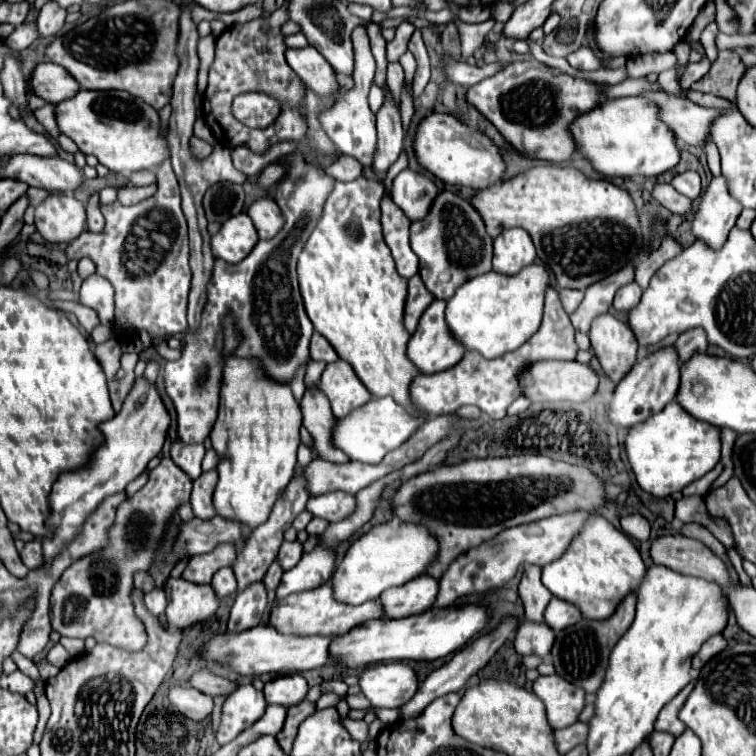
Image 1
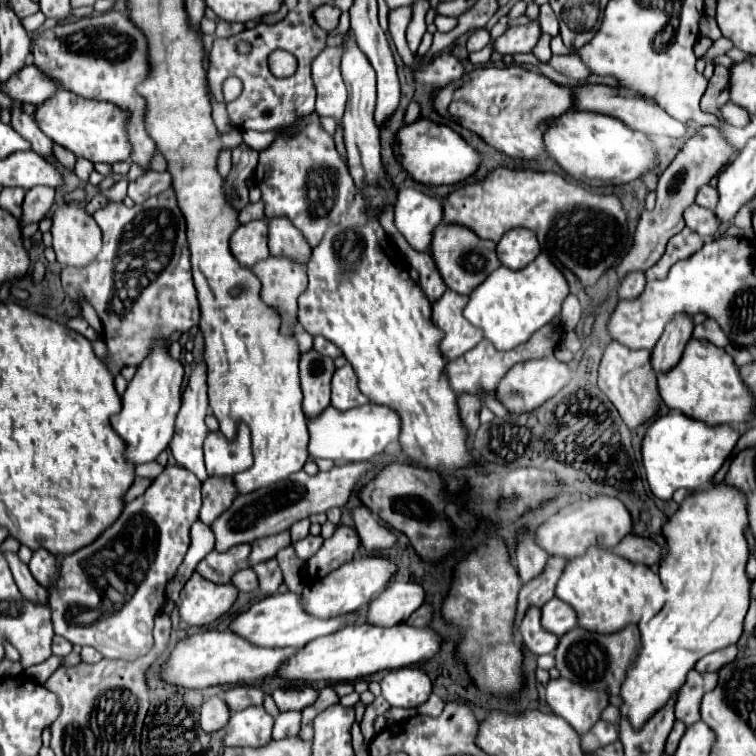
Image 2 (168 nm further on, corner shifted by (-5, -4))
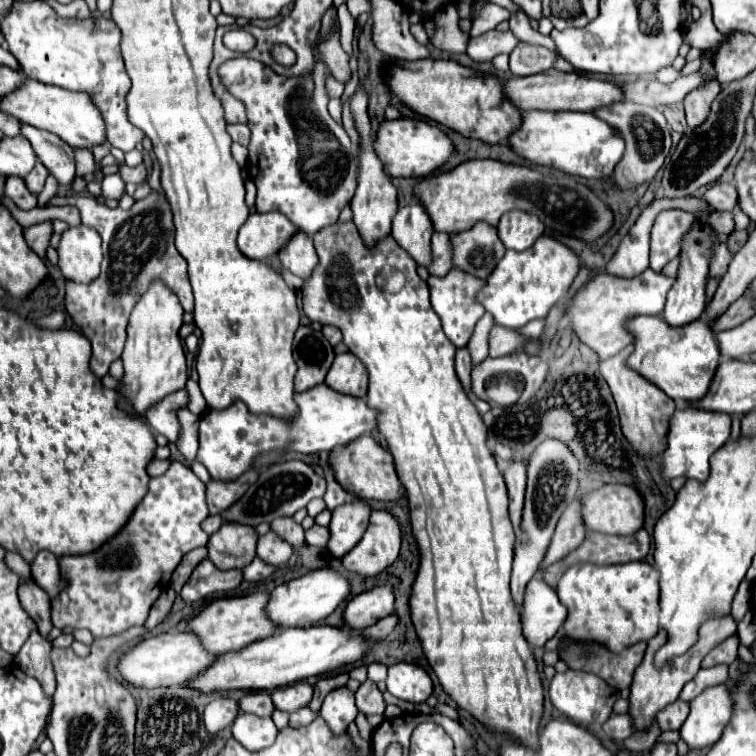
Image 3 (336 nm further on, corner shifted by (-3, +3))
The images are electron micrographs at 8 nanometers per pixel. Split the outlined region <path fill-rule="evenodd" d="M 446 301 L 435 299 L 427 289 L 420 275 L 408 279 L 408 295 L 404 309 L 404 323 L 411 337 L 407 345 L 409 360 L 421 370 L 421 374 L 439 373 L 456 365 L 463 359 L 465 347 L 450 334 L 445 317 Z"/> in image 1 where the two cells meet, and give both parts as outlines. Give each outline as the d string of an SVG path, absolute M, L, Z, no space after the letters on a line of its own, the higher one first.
M415 274L408 279L408 295L404 309L404 323L407 331L412 334L423 312L433 303L434 295L427 289L420 275Z
M434 299L433 303L427 307L419 319L416 331L411 334L407 345L409 360L412 360L414 366L421 370L421 374L439 373L456 365L463 359L465 347L458 343L450 334L450 329L446 324L445 317L446 301Z

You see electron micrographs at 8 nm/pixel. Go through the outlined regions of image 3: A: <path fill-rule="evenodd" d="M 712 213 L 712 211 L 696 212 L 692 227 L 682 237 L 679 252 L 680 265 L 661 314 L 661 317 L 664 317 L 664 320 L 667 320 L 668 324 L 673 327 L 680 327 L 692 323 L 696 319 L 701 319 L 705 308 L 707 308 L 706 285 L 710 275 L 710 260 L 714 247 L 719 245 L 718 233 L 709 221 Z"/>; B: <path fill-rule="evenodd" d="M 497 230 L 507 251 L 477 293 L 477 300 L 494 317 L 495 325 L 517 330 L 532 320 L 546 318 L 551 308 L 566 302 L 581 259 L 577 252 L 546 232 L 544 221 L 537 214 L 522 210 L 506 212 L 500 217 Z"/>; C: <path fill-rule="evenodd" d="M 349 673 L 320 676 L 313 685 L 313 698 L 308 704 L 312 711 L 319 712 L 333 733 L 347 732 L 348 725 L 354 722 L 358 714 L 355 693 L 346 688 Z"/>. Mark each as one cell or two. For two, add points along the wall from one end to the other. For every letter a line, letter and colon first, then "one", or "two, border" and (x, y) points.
A: one
B: two, border (545, 232), (530, 247), (519, 251), (507, 249)
C: two, border (344, 685), (332, 689), (323, 698), (319, 711)

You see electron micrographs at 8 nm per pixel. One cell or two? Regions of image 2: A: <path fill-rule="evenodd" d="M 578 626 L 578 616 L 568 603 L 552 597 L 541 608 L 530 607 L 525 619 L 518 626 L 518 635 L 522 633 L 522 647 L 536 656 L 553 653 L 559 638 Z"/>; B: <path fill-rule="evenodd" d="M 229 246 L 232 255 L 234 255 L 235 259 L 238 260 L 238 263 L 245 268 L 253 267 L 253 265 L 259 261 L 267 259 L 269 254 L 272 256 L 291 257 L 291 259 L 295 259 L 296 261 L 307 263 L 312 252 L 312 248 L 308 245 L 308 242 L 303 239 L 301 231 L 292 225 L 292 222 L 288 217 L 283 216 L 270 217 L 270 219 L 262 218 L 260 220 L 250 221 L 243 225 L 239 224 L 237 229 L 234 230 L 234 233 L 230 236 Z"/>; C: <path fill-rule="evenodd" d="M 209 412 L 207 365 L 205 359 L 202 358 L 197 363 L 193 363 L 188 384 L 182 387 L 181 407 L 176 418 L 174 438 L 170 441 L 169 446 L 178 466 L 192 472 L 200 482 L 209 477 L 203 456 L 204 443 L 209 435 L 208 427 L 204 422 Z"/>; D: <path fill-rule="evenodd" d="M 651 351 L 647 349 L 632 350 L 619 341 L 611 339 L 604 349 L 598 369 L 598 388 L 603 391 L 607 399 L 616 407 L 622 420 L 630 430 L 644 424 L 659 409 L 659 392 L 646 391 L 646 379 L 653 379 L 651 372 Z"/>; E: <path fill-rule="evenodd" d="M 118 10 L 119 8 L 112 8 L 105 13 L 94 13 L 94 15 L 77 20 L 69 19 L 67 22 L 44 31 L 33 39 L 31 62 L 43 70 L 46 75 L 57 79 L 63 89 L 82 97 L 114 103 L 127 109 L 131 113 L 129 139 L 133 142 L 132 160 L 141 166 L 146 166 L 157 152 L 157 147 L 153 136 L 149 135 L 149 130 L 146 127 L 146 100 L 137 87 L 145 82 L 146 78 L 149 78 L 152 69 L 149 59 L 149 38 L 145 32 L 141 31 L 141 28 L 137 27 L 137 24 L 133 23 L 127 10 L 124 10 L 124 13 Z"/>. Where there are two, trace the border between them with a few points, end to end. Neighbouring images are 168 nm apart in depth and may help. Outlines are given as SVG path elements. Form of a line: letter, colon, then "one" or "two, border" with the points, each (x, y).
A: two, border (541, 608), (541, 624), (558, 638)
B: two, border (267, 219), (266, 243), (269, 253)
C: one
D: one
E: one

